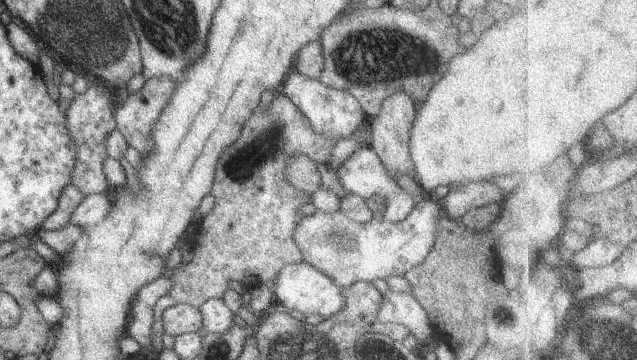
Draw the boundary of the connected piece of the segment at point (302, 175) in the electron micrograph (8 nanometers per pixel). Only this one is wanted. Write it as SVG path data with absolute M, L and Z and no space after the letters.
M292 156L286 164L286 180L305 194L312 195L322 187L322 178L316 163L308 156Z

